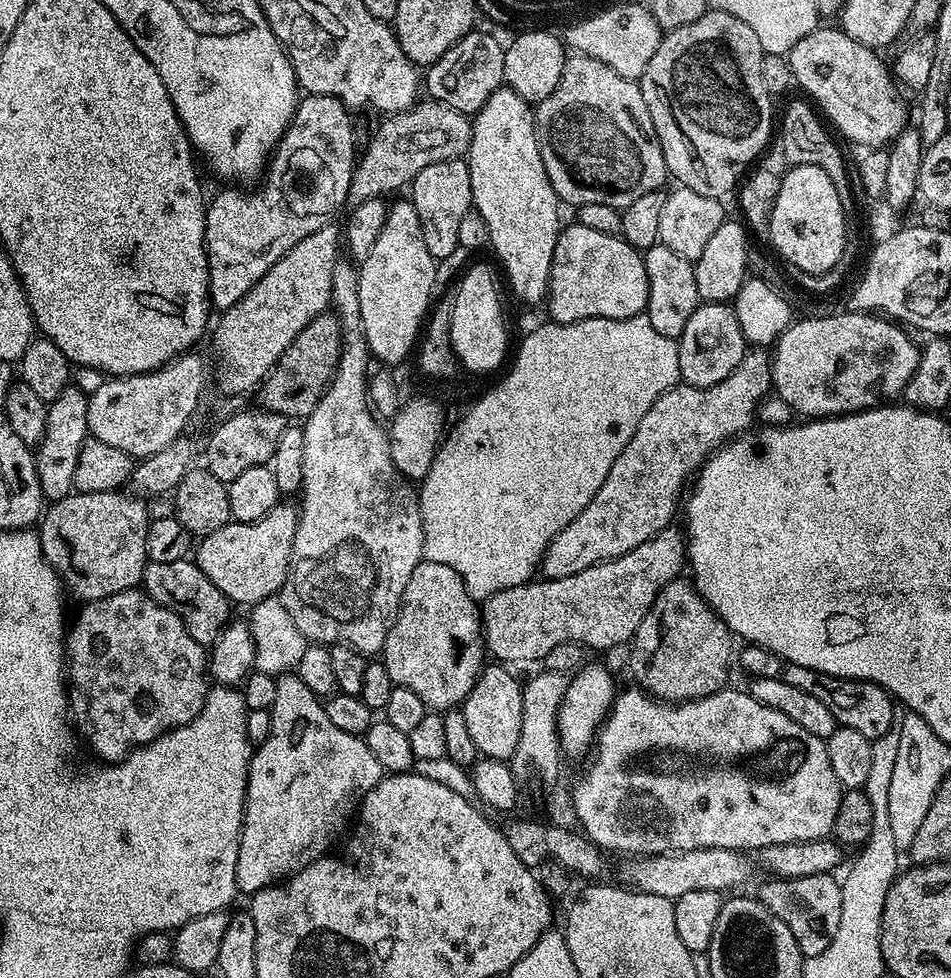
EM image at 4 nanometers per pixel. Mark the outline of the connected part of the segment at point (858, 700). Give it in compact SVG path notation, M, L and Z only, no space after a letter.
M744 646L741 652L739 649L738 664L739 660L741 666L748 671L749 677L774 678L779 676L780 679L790 682L790 686L798 686L798 690L806 690L806 694L814 694L814 698L820 699L829 708L830 714L834 714L837 725L850 730L858 730L858 734L863 734L870 741L882 738L887 732L893 731L894 721L898 716L898 713L896 714L892 709L893 697L889 696L888 691L882 686L874 682L838 678L834 674L822 674L806 666L785 663L770 650L755 646Z

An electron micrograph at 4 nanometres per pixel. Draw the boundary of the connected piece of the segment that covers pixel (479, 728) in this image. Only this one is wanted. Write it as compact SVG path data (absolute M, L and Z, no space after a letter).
M500 662L489 663L480 669L480 676L474 682L474 690L465 698L462 711L470 739L478 746L481 757L505 762L513 759L522 731L522 702L522 684L516 681L512 670Z

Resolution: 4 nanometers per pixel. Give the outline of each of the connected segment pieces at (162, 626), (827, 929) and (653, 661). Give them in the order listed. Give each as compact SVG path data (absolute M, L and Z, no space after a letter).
M131 588L118 594L110 594L110 598L98 598L89 600L83 605L84 613L80 616L80 632L76 628L69 627L66 632L66 680L70 685L70 708L84 719L84 736L88 739L88 744L92 747L92 752L100 762L115 762L123 760L133 748L141 744L149 744L165 736L167 732L172 732L178 726L186 726L196 717L205 706L208 699L208 689L210 687L210 677L208 674L209 653L205 645L194 642L190 638L190 630L178 618L178 614L171 612L166 606L154 602L147 592Z
M826 872L793 880L770 878L758 891L758 898L766 906L766 910L786 922L786 927L790 934L794 934L805 958L822 954L822 950L830 946L835 932L838 931L838 921L842 919L842 890L841 881L835 880L836 878Z
M684 578L674 579L654 598L646 618L632 635L629 665L636 679L633 681L648 695L665 702L697 700L714 694L729 683L728 663L734 660L732 640L734 633L700 597L696 585Z

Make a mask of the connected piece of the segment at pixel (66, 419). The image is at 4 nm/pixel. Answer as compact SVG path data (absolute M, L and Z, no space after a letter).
M70 386L48 404L44 437L34 448L36 469L45 501L61 500L71 496L74 491L74 470L78 467L78 454L90 438L86 422L88 397L82 390Z

